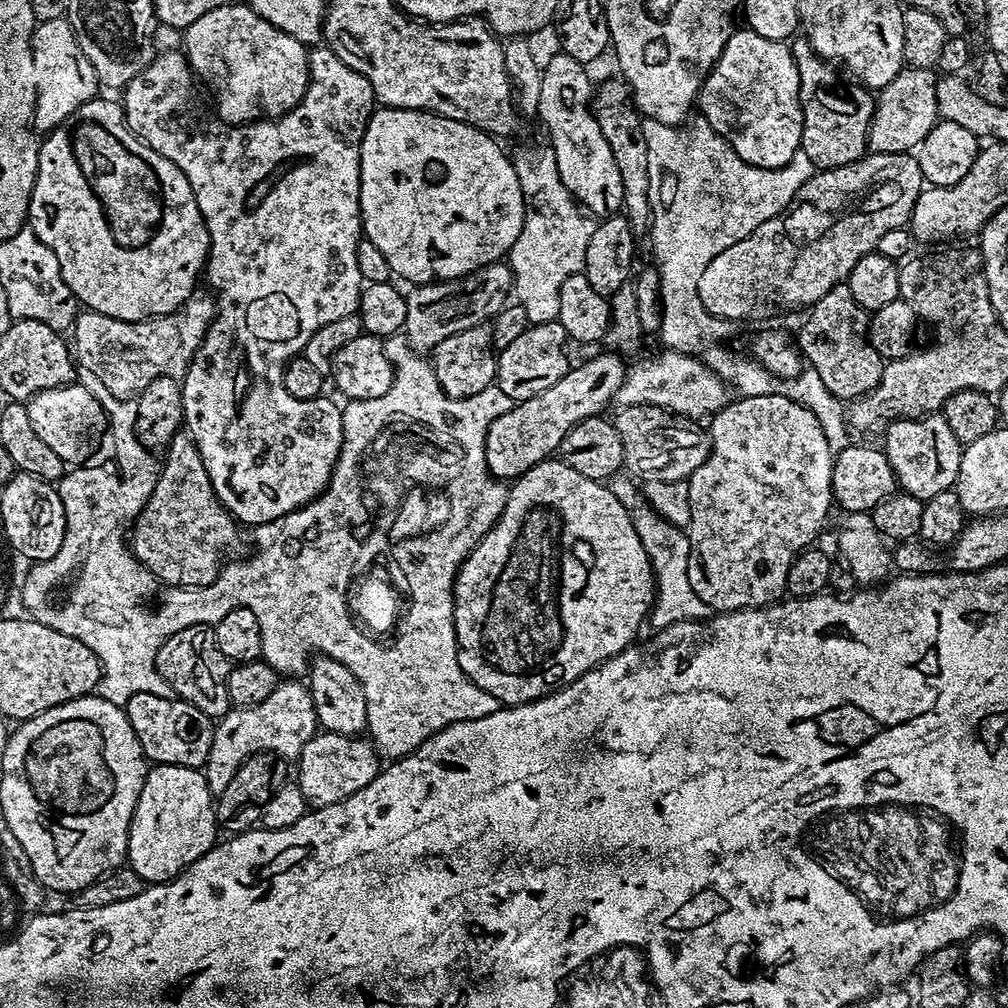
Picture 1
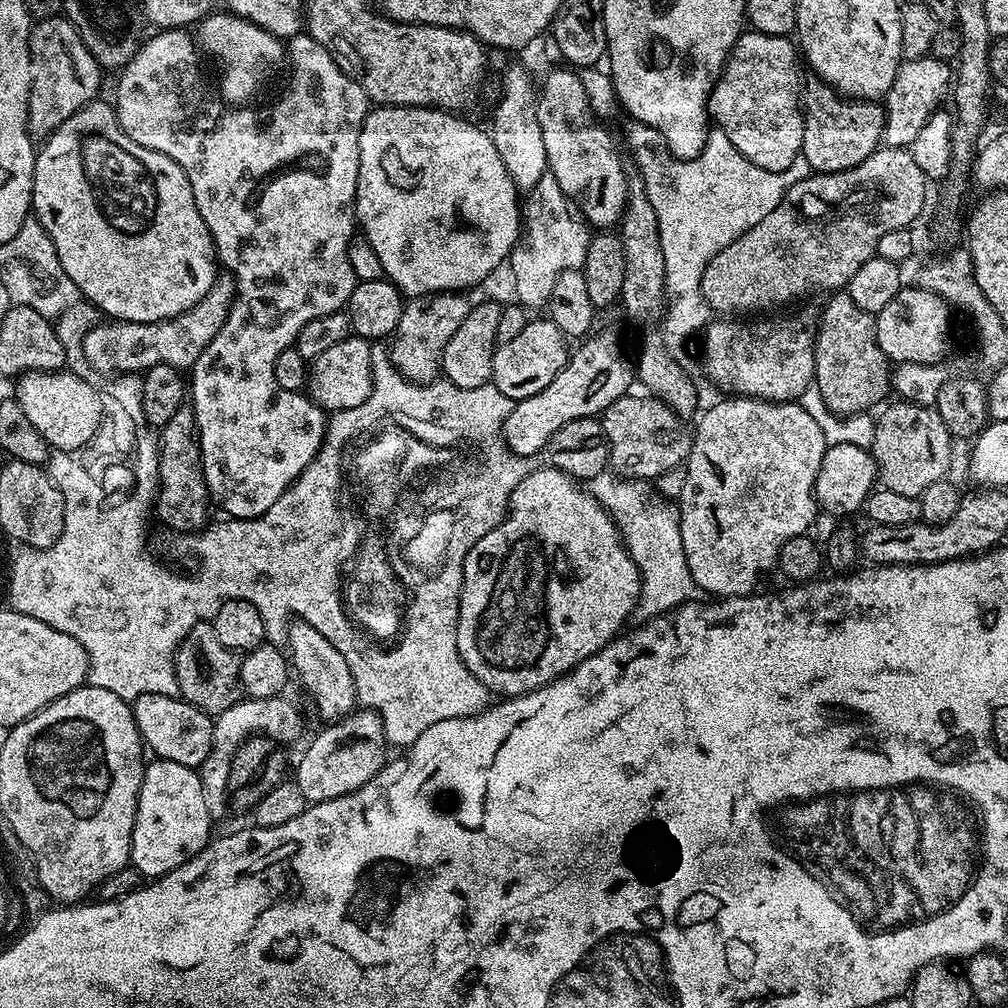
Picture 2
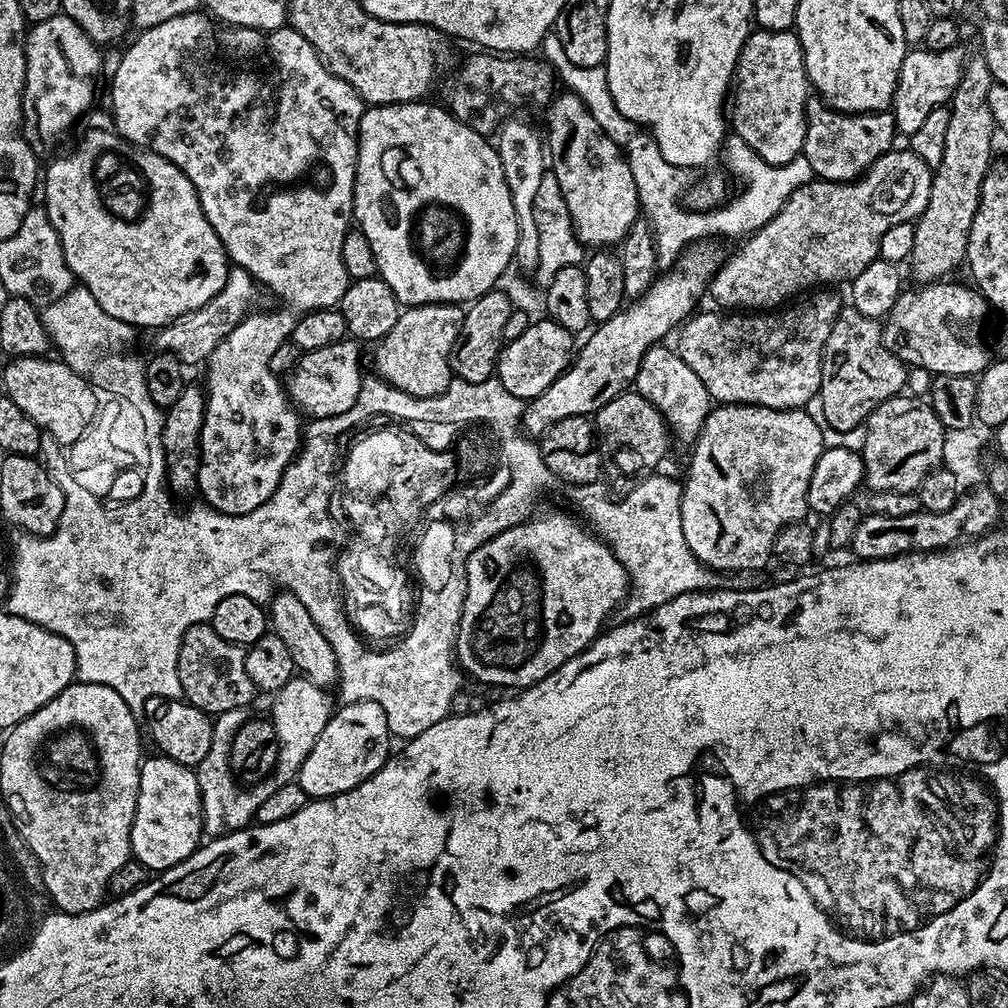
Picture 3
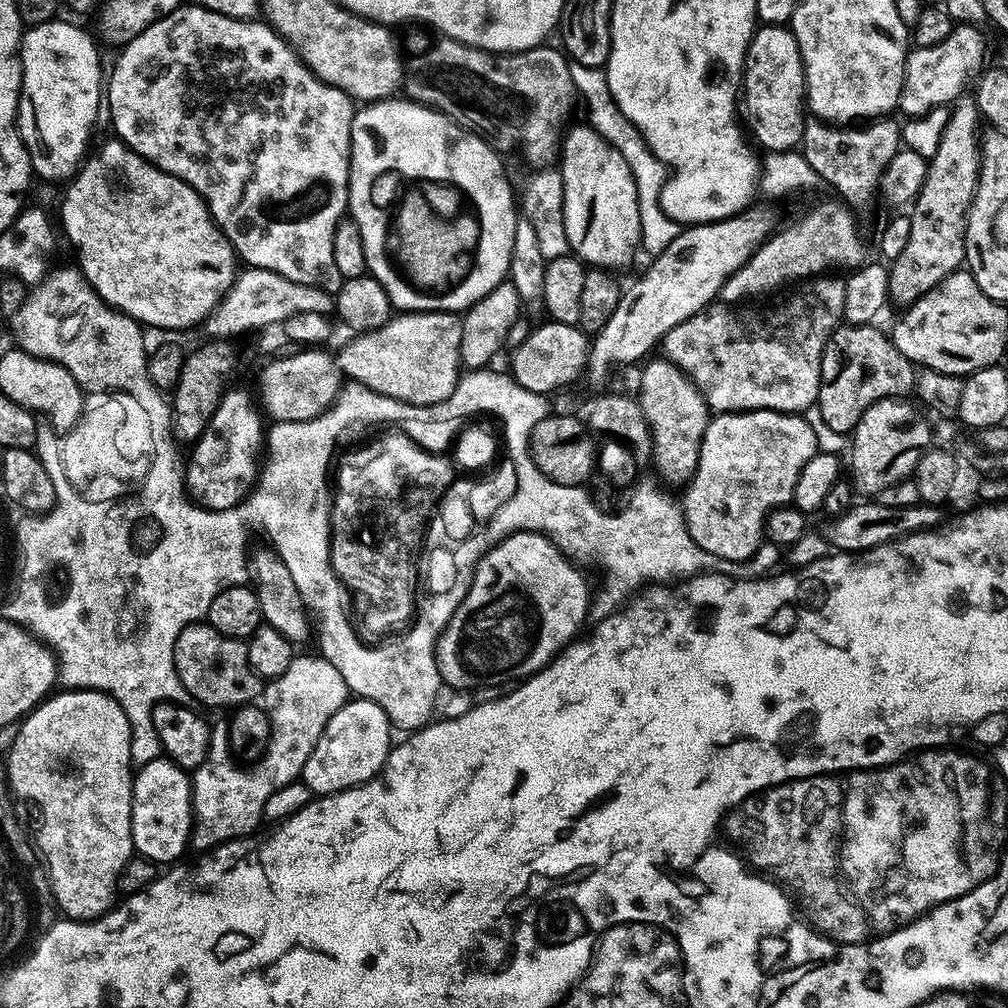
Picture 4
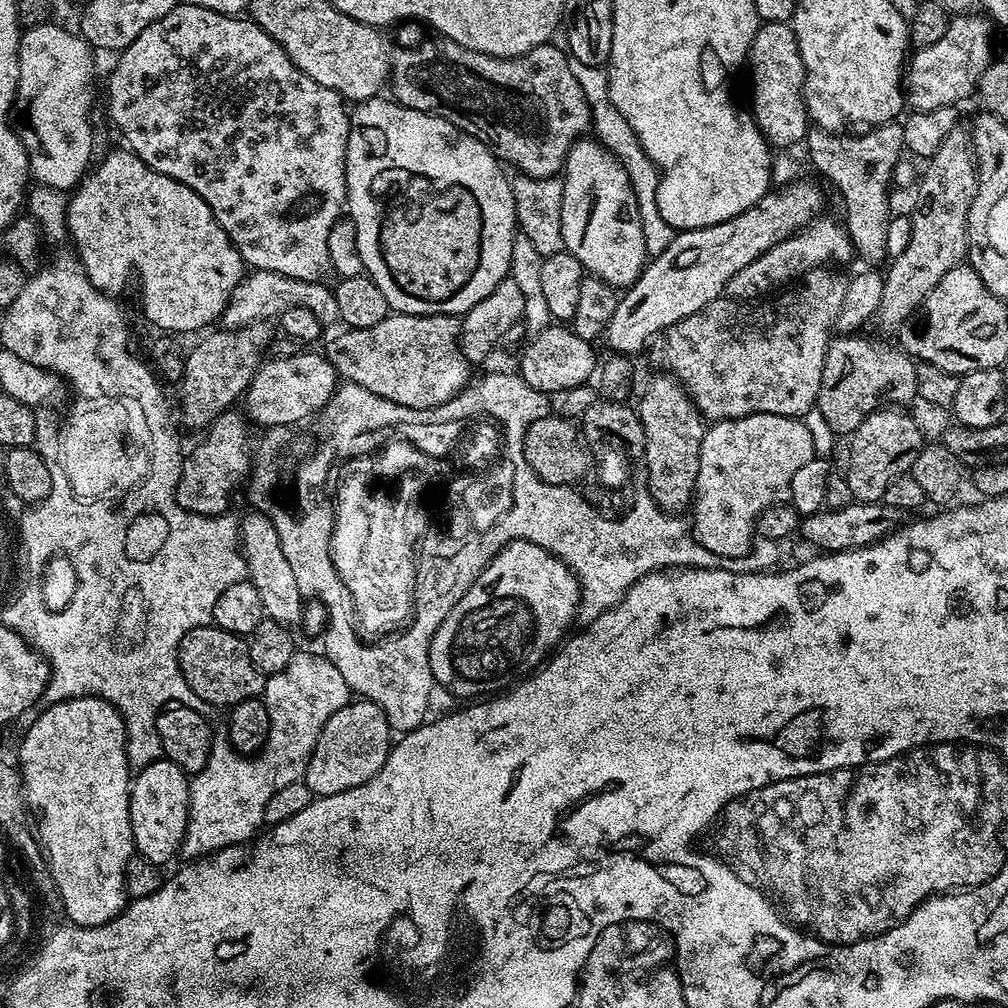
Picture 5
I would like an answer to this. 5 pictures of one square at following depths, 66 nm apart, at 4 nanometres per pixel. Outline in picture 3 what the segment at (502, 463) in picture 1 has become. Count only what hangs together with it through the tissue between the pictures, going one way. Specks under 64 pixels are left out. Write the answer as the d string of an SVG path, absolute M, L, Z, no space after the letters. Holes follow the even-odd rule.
M701 242L698 244L691 244L689 248L685 248L683 252L679 253L679 255L675 257L676 265L674 265L673 268L665 274L665 276L664 273L657 275L653 284L649 286L649 288L644 293L642 293L642 295L640 295L636 299L633 299L631 302L625 303L620 312L618 314L614 314L614 318L610 318L607 322L605 322L605 324L595 325L594 331L596 331L596 333L594 333L593 336L590 337L589 340L581 346L581 348L579 345L578 351L575 353L574 359L572 363L569 364L568 369L565 370L563 374L561 374L559 378L555 380L554 383L552 383L550 386L546 386L546 390L542 390L542 394L538 394L536 397L534 397L533 400L529 400L527 401L527 403L525 403L522 419L523 431L527 433L529 437L539 438L548 431L548 428L550 426L554 426L562 418L574 418L575 416L591 417L593 414L599 411L602 406L606 406L608 402L619 395L620 392L625 391L625 389L627 389L629 385L631 385L633 381L635 381L638 370L640 369L640 363L642 362L642 358L644 357L644 355L647 354L647 352L650 351L652 347L659 345L661 341L665 339L663 338L663 336L666 335L667 332L671 330L671 328L672 331L679 329L680 325L688 319L688 317L693 313L693 310L697 307L697 305L695 306L695 304L699 302L700 295L705 295L706 289L709 287L709 284L712 281L712 276L715 275L715 273L720 268L720 265L723 264L726 259L726 252L723 252L723 250L720 249L719 246L716 244L719 243Z

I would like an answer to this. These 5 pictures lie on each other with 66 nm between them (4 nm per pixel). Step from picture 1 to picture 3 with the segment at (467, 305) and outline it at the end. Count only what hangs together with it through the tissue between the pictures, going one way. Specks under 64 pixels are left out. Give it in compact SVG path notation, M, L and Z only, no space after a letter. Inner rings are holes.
M418 304L401 311L394 330L375 345L379 377L414 396L440 395L450 386L454 369L452 358L465 309L458 304Z

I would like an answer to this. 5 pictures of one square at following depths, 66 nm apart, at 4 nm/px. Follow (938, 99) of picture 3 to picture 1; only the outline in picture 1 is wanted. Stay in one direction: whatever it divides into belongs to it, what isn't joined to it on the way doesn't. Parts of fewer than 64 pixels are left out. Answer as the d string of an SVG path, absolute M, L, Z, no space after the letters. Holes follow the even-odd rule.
M930 68L900 69L875 97L876 108L872 111L872 121L868 127L869 153L906 152L919 149L920 143L930 134L939 117L936 82L938 76Z

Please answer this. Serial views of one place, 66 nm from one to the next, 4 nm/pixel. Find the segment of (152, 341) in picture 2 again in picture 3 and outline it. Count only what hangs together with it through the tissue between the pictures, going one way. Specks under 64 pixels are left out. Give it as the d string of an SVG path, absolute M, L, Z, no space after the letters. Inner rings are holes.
M229 267L222 290L218 290L218 294L214 294L214 298L210 298L206 306L180 316L159 329L155 333L157 344L155 347L162 352L173 352L185 366L203 365L208 355L218 346L218 342L222 342L226 334L230 334L230 330L234 330L234 326L238 326L238 322L242 322L245 316L253 311L255 304L252 303L256 300L256 291L258 285L245 268Z

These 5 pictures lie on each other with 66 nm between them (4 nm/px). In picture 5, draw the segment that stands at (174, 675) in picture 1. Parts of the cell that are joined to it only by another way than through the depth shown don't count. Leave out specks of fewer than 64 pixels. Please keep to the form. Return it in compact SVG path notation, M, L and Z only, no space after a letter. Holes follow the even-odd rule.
M215 626L190 630L178 646L176 660L180 663L180 673L186 678L186 686L190 686L198 698L210 702L217 709L231 709L233 704L257 699L263 693L265 673L254 666L248 640L232 632Z

